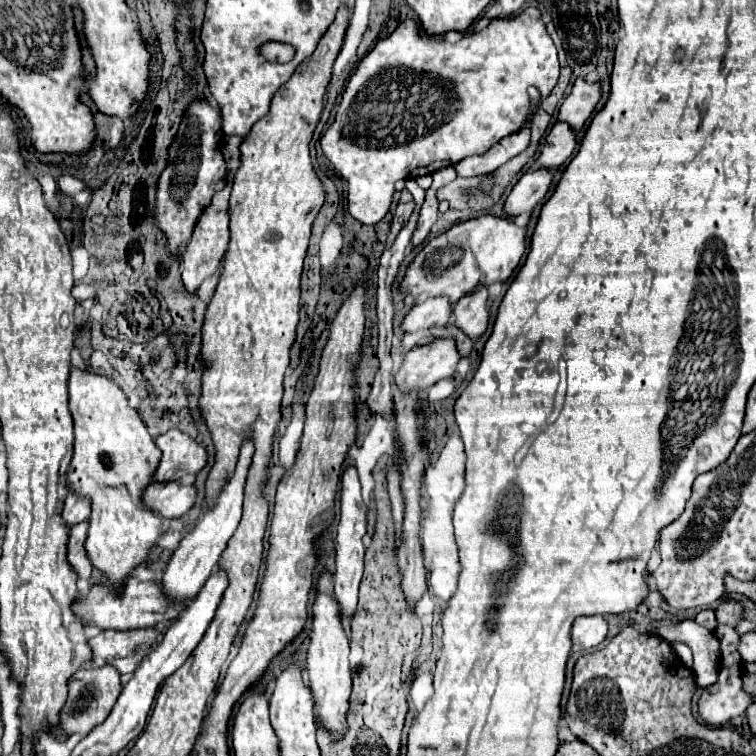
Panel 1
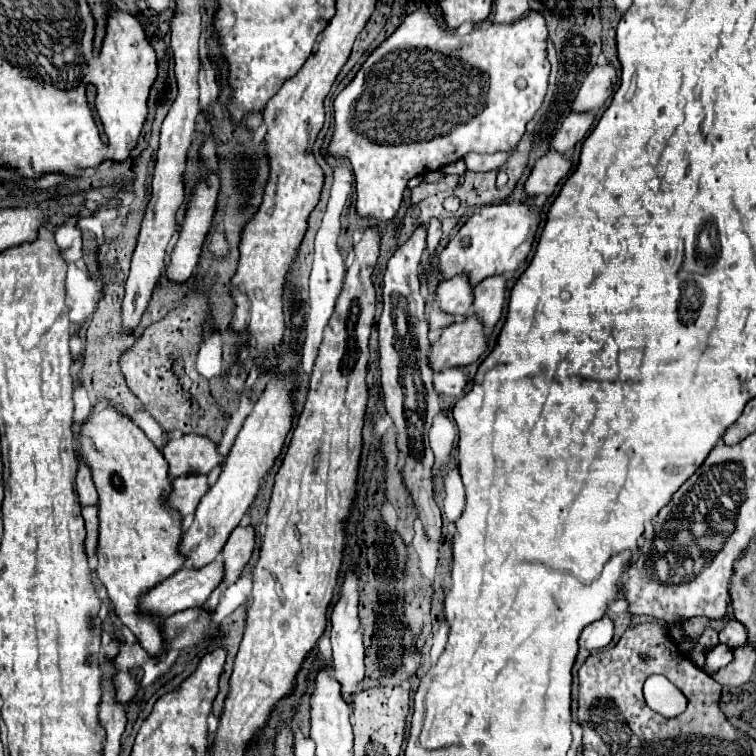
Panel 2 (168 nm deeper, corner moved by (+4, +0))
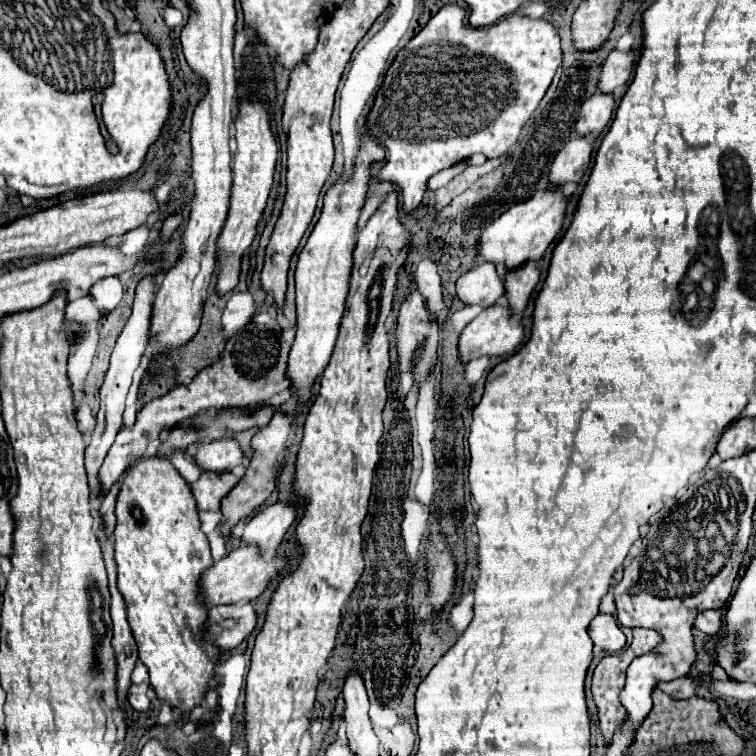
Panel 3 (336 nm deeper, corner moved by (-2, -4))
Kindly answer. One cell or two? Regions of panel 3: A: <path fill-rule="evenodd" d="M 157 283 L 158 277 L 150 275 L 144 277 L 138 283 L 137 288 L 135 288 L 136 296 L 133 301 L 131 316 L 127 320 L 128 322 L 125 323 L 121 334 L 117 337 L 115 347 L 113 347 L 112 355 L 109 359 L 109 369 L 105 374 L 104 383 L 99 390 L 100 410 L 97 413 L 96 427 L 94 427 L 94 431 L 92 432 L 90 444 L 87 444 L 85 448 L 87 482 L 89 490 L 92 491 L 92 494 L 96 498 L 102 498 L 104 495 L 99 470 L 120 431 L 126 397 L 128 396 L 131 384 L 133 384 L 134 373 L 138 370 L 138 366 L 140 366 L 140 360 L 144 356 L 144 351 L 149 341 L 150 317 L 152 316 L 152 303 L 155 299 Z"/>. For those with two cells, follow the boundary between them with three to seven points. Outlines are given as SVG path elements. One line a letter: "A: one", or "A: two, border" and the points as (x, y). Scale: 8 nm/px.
A: one

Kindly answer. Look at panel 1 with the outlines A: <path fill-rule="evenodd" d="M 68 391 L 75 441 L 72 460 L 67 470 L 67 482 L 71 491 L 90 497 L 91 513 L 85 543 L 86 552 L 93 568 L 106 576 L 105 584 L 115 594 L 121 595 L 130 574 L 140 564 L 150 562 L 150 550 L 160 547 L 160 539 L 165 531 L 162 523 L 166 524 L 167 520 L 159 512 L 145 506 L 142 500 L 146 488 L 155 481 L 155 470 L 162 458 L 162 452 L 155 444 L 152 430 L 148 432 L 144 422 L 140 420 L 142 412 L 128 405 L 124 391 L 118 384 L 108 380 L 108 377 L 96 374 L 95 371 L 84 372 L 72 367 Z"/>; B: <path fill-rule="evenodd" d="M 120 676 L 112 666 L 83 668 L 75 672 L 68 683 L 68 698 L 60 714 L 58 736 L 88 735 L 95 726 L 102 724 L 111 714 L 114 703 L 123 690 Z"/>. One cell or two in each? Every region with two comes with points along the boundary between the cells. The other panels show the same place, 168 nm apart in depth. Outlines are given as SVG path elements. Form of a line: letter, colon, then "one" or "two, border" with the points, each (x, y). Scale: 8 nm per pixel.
A: one
B: one

